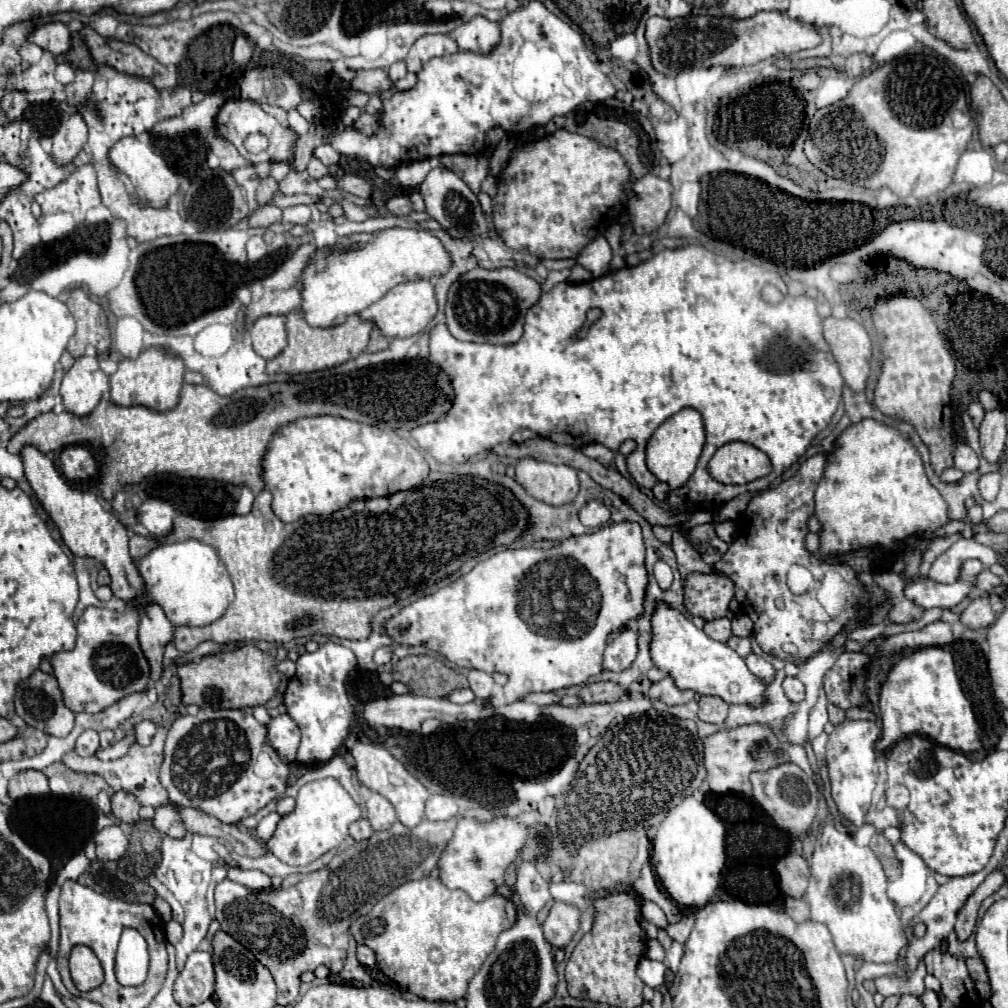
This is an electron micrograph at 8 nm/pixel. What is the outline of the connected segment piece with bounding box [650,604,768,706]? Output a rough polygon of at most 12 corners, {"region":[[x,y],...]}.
{"region":[[678,610],[652,616],[654,664],[678,688],[766,706],[766,684]]}

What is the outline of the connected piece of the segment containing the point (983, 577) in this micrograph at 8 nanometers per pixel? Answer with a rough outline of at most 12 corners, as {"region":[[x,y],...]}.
{"region":[[988,570],[980,572],[978,588],[992,592],[1004,584],[1002,576],[994,576]]}

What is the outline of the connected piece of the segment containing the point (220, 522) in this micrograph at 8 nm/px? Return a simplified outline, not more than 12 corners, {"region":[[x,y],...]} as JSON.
{"region":[[430,472],[384,514],[176,516],[212,544],[206,640],[370,636],[374,614],[508,546],[504,486]]}

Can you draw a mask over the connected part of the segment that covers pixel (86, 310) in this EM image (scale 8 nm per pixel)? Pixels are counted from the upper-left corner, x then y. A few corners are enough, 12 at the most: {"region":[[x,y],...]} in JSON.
{"region":[[82,288],[66,304],[76,318],[68,342],[74,358],[86,346],[106,352],[112,340],[104,308]]}

